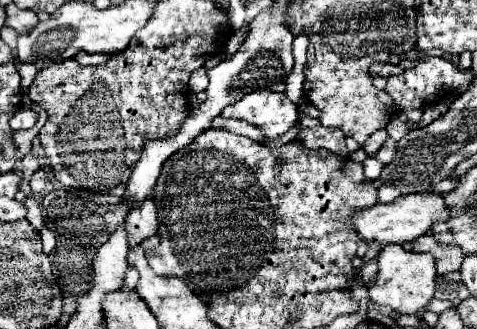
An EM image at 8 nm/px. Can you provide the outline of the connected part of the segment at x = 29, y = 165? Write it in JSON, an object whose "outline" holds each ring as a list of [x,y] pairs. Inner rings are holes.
{"outline":[[[25,155],[25,157],[21,159],[21,171],[23,171],[23,179],[25,179],[25,181],[29,181],[31,175],[33,175],[37,169],[39,169],[39,163],[37,163],[31,155]]]}

